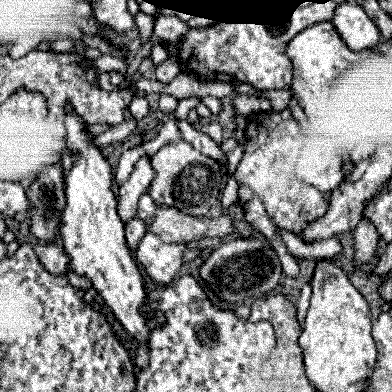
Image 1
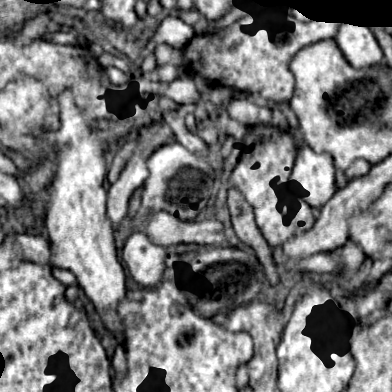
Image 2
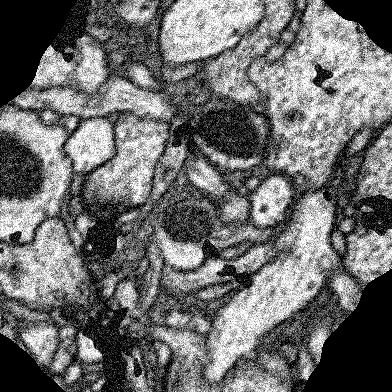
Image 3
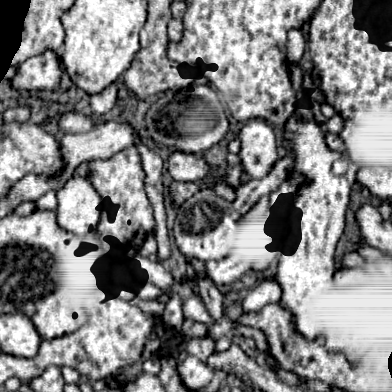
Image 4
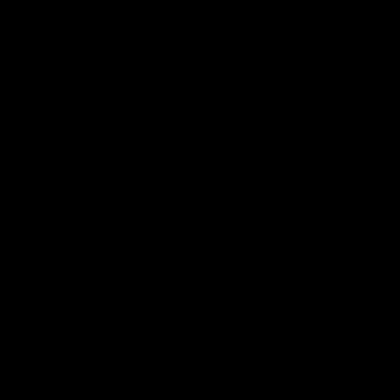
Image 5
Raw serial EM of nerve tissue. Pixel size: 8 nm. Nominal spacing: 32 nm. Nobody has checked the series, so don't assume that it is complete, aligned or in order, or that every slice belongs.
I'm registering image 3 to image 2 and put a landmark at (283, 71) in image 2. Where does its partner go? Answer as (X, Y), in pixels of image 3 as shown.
(39, 243)

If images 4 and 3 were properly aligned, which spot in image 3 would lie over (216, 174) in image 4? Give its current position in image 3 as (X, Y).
(222, 197)

